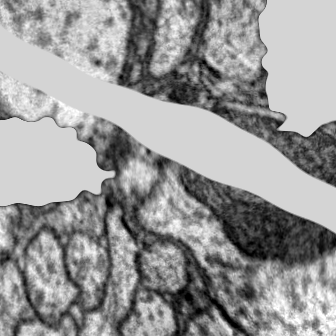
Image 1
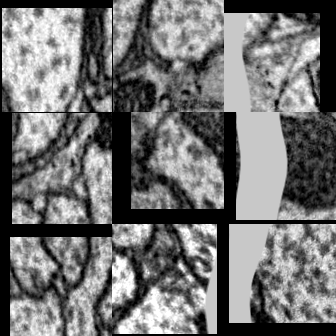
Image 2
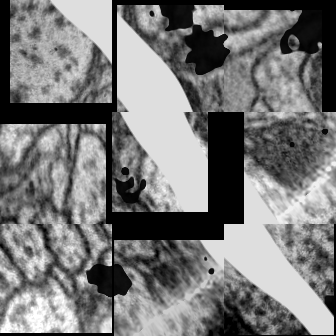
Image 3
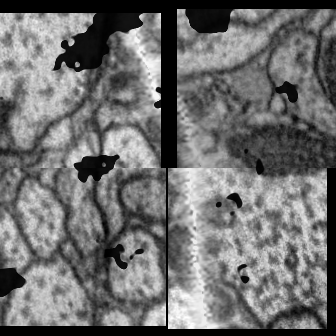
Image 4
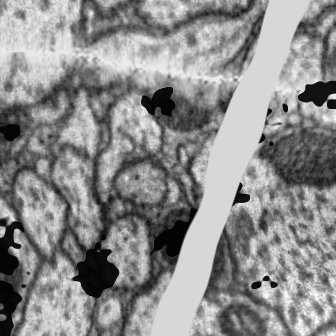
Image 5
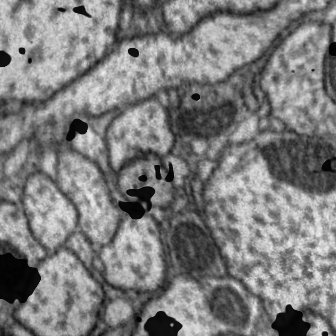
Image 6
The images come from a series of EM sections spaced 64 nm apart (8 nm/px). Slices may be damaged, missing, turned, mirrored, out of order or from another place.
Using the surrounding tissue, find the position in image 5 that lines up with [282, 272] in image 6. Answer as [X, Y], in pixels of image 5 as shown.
[296, 275]

